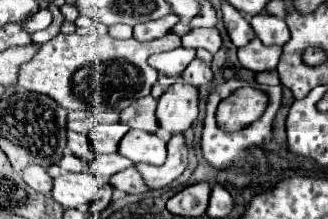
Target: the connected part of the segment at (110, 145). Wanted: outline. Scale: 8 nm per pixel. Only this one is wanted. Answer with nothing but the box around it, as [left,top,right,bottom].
[89,123,129,153]

